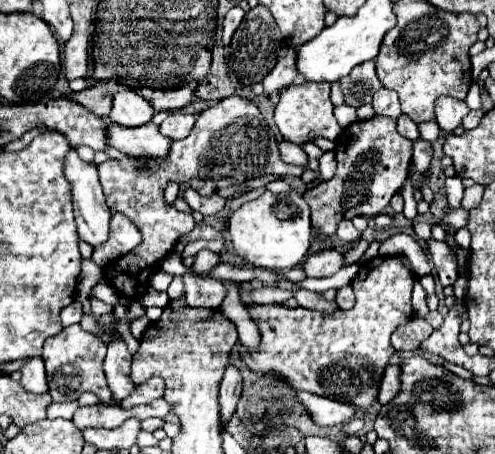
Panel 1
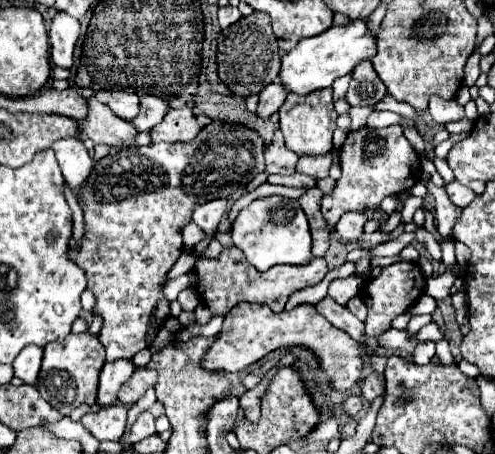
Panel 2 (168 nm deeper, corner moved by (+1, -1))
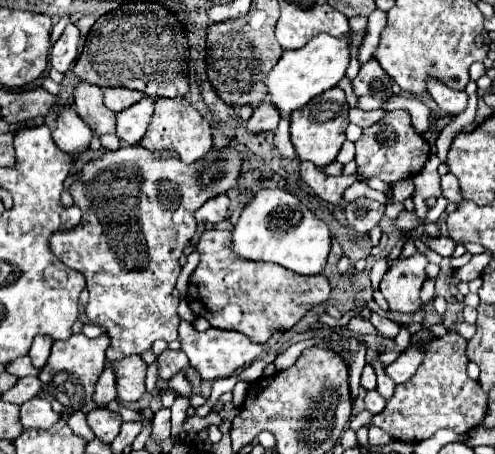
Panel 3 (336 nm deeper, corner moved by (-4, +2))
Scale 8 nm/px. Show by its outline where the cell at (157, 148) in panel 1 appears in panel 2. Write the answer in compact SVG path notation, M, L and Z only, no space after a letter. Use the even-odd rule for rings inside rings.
M95 95L87 99L87 115L81 119L79 133L81 137L91 139L93 143L103 143L103 145L121 145L121 143L131 143L137 135L135 127L131 127L129 121L119 119L107 105L99 103Z

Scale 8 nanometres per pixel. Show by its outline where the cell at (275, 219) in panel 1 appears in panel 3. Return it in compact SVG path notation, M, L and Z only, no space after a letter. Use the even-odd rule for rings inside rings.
M262 188L242 210L240 220L234 226L232 250L246 260L274 262L296 274L314 276L326 266L330 252L330 230L294 194L278 188Z

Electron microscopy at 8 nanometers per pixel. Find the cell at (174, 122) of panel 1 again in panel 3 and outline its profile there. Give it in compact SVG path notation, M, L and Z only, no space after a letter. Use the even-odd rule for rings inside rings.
M156 98L156 110L140 146L148 150L174 150L182 162L192 164L208 154L212 146L210 124L186 98Z

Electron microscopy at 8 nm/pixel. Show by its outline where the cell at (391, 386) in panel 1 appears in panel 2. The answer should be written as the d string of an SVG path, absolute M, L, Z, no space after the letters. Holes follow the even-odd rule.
M369 373L367 377L361 379L361 395L371 401L375 399L375 395L383 395L383 379L379 379L377 375Z

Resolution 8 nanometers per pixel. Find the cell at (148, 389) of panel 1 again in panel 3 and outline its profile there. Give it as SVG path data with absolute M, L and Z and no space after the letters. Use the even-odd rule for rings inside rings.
M126 356L124 360L110 362L116 372L116 388L118 400L122 402L136 402L146 392L146 362L140 356Z

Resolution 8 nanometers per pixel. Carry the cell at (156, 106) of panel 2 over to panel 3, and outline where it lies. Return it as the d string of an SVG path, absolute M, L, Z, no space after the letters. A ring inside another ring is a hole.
M144 98L136 102L136 106L122 110L116 122L116 136L124 144L138 144L148 130L148 120L152 118L154 98Z

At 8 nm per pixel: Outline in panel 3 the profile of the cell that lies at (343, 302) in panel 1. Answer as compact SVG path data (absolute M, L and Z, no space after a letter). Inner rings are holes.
M376 312L370 314L370 322L380 330L380 334L382 334L384 338L394 338L394 336L398 334L398 328L400 328L396 322L392 322L392 320L388 320L388 318L382 318L382 316L378 316Z

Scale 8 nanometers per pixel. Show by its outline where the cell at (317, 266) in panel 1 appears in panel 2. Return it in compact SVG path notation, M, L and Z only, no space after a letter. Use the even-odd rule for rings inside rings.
M223 247L221 255L217 259L197 259L195 263L195 275L197 275L197 293L199 299L213 315L227 315L237 303L265 303L271 311L281 313L285 309L287 299L305 287L317 285L325 273L327 263L325 259L313 259L307 267L271 267L265 273L259 273L255 267L251 267L245 259L245 255L237 247Z

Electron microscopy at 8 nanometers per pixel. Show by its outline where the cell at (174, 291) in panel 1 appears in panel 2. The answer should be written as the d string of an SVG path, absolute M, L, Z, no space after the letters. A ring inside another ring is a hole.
M191 287L181 291L177 300L184 311L194 311L200 304L197 291Z

